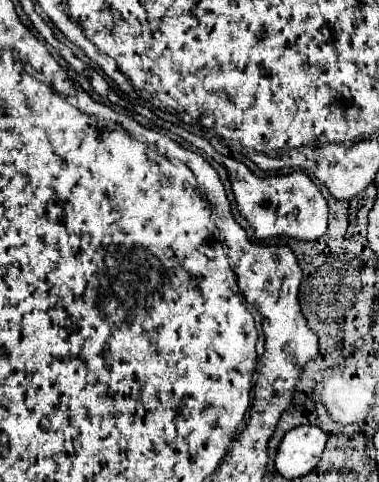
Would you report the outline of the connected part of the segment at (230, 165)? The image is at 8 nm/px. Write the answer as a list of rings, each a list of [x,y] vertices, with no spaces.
[[[224,158],[224,166],[230,174],[232,192],[238,202],[240,214],[254,228],[256,238],[268,236],[292,236],[298,240],[316,240],[326,232],[328,206],[316,184],[304,174],[284,174],[284,176],[254,176],[242,162]]]

